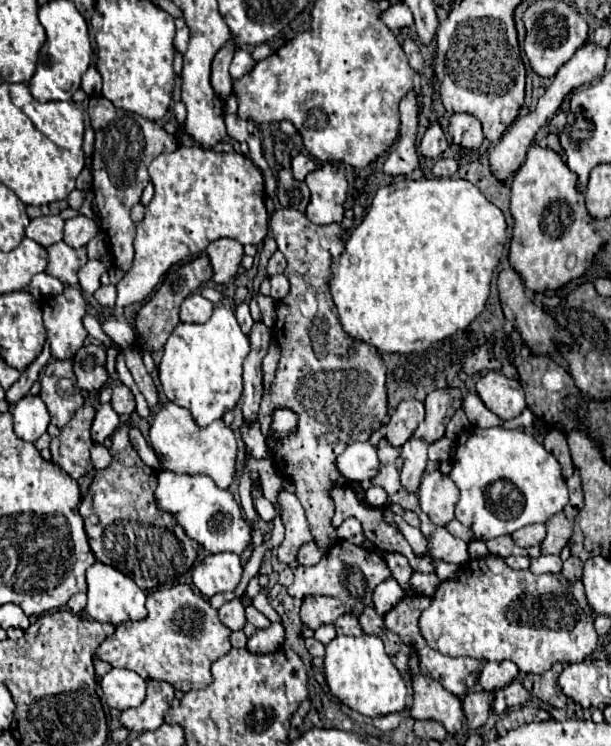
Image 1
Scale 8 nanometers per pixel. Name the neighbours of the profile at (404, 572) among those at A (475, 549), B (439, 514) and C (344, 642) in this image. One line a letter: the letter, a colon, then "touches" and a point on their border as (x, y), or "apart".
A: apart
B: apart
C: apart

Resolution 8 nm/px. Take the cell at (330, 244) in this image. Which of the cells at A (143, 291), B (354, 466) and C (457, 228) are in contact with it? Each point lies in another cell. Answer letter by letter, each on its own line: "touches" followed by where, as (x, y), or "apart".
A: touches (268, 223)
B: touches (341, 453)
C: touches (336, 306)

